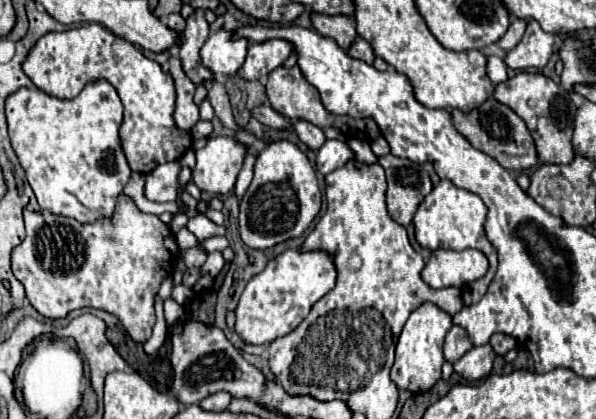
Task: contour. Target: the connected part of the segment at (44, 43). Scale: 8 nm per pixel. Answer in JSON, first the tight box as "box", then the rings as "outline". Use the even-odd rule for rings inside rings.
{"box":[22,23,192,175],"outline":[[[86,23],[62,33],[42,35],[28,51],[22,69],[38,89],[60,99],[76,97],[90,81],[110,81],[124,105],[120,141],[132,171],[146,175],[166,161],[180,159],[184,151],[192,147],[192,135],[178,129],[172,119],[176,101],[172,75],[166,73],[156,61],[144,57],[136,45],[114,35],[98,23]]]}

